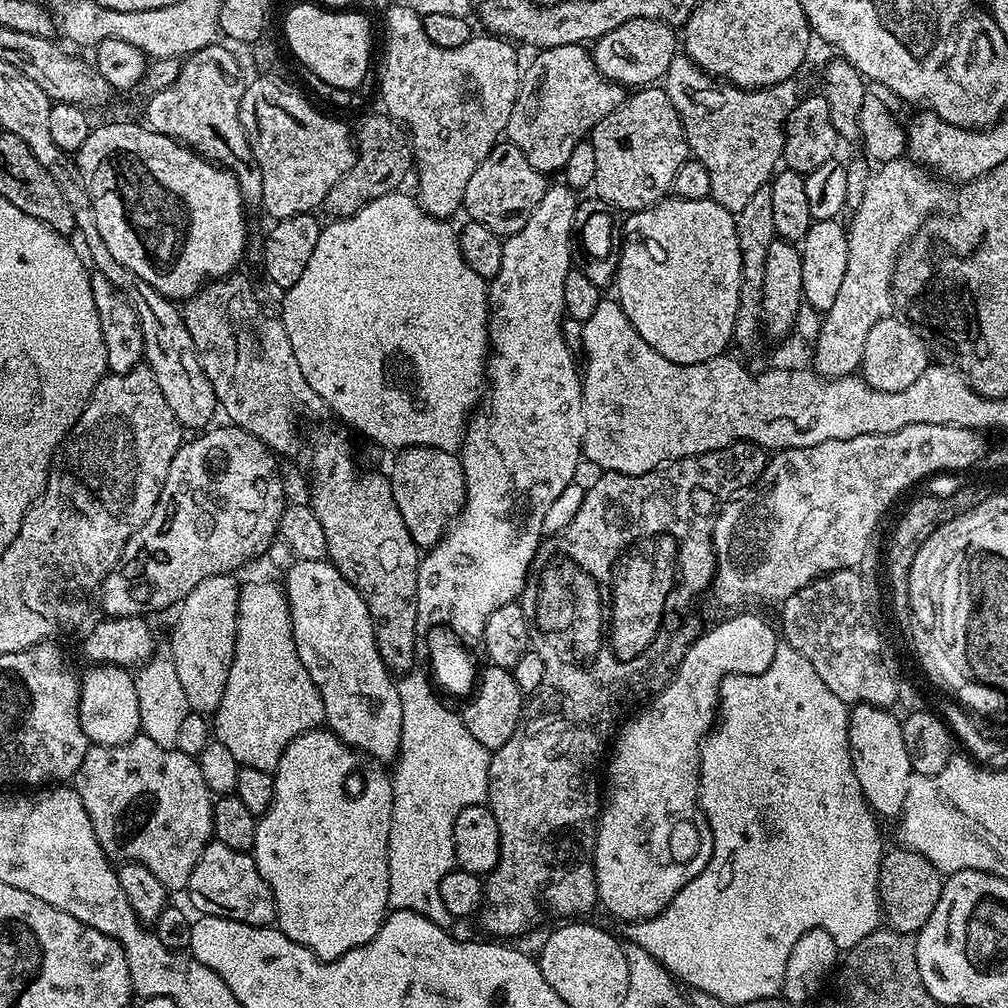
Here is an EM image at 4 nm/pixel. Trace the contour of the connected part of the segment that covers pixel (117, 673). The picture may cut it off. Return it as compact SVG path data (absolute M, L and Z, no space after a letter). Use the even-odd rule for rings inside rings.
M97 663L78 681L80 725L93 745L124 744L141 735L138 690L133 673L127 667Z

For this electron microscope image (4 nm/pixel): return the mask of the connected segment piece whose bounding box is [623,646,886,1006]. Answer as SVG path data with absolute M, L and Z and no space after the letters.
M787 646L777 647L773 660L759 674L729 674L724 677L723 682L720 684L718 723L715 725L714 730L708 733L706 741L700 748L700 811L704 813L704 819L708 821L708 829L712 832L712 857L710 862L693 880L686 882L686 886L682 886L682 890L678 890L678 894L674 894L674 898L660 911L659 916L651 916L649 920L637 920L623 925L625 936L623 936L623 939L629 944L642 946L642 950L646 954L653 956L667 973L670 973L673 977L676 975L681 980L681 982L679 981L681 985L709 991L710 994L714 994L715 998L721 999L722 1002L729 1006L741 1006L755 999L770 998L781 991L784 975L786 974L787 959L790 958L795 943L812 928L824 928L833 936L833 940L840 950L847 950L853 948L858 942L862 942L862 938L866 938L870 933L877 931L881 927L882 909L879 896L879 868L886 853L886 845L884 846L884 840L880 837L880 828L876 825L876 820L878 820L877 813L873 812L872 807L868 805L868 801L864 799L864 791L852 769L852 751L848 748L849 711L849 705L839 700L826 686L826 682L822 682L822 678L818 678L818 670L814 670L814 666L810 666L810 662L806 662L806 658L802 658L802 654L798 654L798 650Z

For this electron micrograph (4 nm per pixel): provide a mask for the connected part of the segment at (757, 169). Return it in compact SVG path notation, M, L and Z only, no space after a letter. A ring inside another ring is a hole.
M678 54L670 62L662 81L665 94L674 102L678 118L688 139L689 153L706 166L710 174L710 198L730 213L738 213L758 190L771 181L784 155L784 124L788 121L789 101L779 96L772 88L738 88L707 72L694 63L686 54Z

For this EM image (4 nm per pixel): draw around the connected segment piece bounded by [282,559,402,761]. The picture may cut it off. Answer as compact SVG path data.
M327 559L322 560L301 560L287 565L286 571L283 573L284 581L282 587L284 596L288 600L288 609L290 610L290 622L292 623L292 637L294 638L294 646L298 650L298 658L302 658L302 666L306 666L306 674L310 674L310 678L314 682L314 686L318 686L320 697L322 698L322 706L324 707L324 719L327 727L343 744L347 744L353 750L359 750L361 753L369 752L376 760L391 761L400 750L400 735L402 734L402 702L400 695L396 689L397 681L394 679L393 673L388 671L384 665L383 658L380 657L380 651L376 645L376 627L370 618L370 610L366 606L366 602L362 602L362 594L358 594L358 590L354 590L354 586L332 565Z

